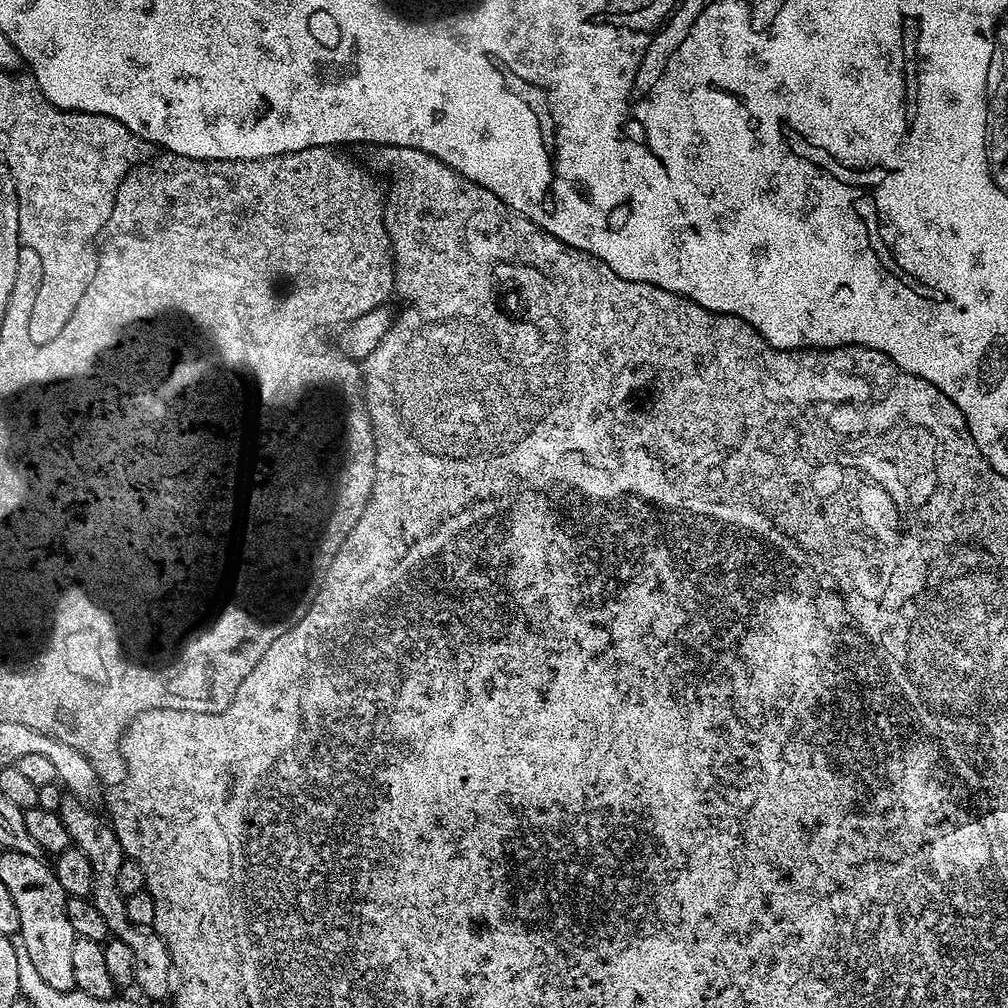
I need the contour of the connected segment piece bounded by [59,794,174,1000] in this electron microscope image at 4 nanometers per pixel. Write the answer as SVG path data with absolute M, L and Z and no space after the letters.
M68 794L64 797L59 814L70 834L72 844L78 850L82 850L82 854L86 854L90 870L94 870L94 886L90 899L94 902L94 907L102 913L109 933L115 939L126 942L126 946L130 946L130 954L134 954L132 979L135 987L140 987L141 994L149 996L152 1000L164 1000L167 996L169 999L174 988L174 969L170 950L155 930L148 926L137 926L128 917L128 901L118 890L118 869L126 859L124 851L118 842L116 832L106 823L105 817L103 815L100 817L98 813L91 812L88 808L91 807L85 801Z

